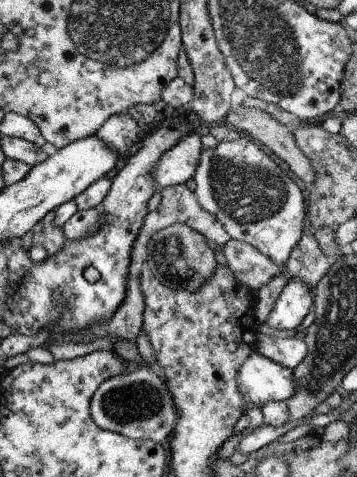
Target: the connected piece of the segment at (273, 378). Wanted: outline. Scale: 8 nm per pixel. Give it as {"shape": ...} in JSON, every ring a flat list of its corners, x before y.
{"shape":[[253,351,238,368,236,385,245,406,261,406,267,401,286,401,296,387,292,378,292,369]]}

